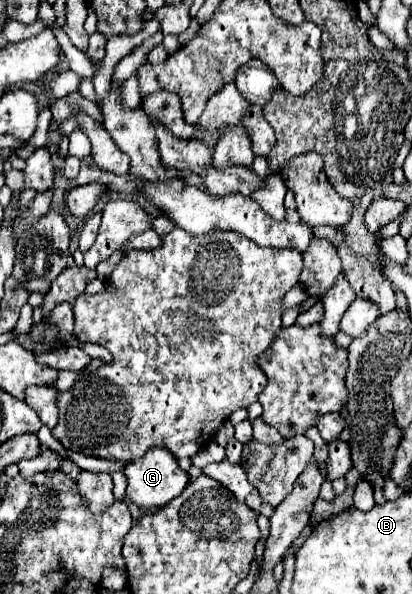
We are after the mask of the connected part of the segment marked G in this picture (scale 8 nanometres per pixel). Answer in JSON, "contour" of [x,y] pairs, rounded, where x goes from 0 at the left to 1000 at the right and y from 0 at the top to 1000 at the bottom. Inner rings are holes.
{"contour":[[[359,758],[359,764],[350,764],[345,771],[320,774],[306,788],[301,788],[301,801],[311,811],[306,822],[306,835],[350,859],[369,859],[369,855],[393,855],[403,852],[417,838],[437,835],[437,828],[451,822],[456,815],[456,801],[447,791],[437,791],[432,774],[417,771],[417,764],[408,764],[408,758]]]}

